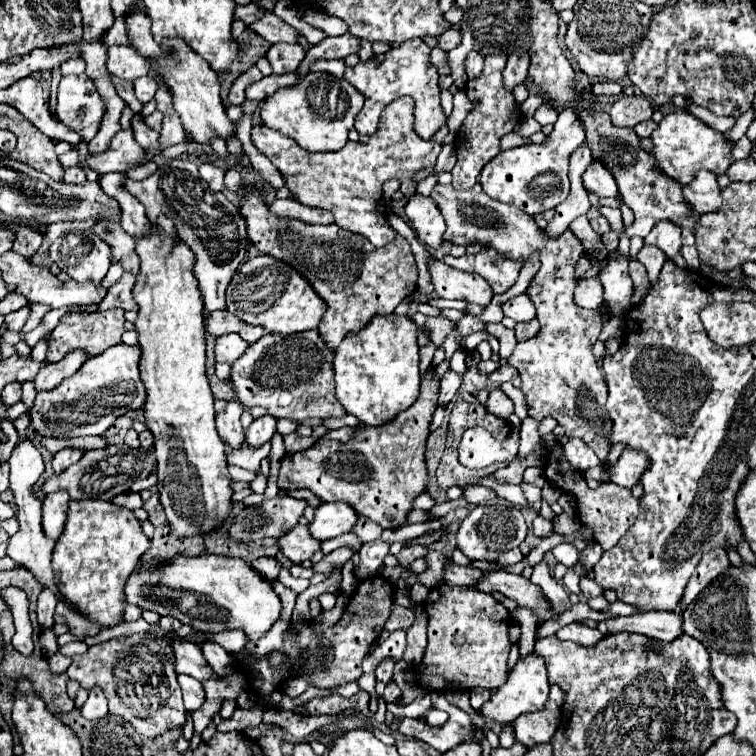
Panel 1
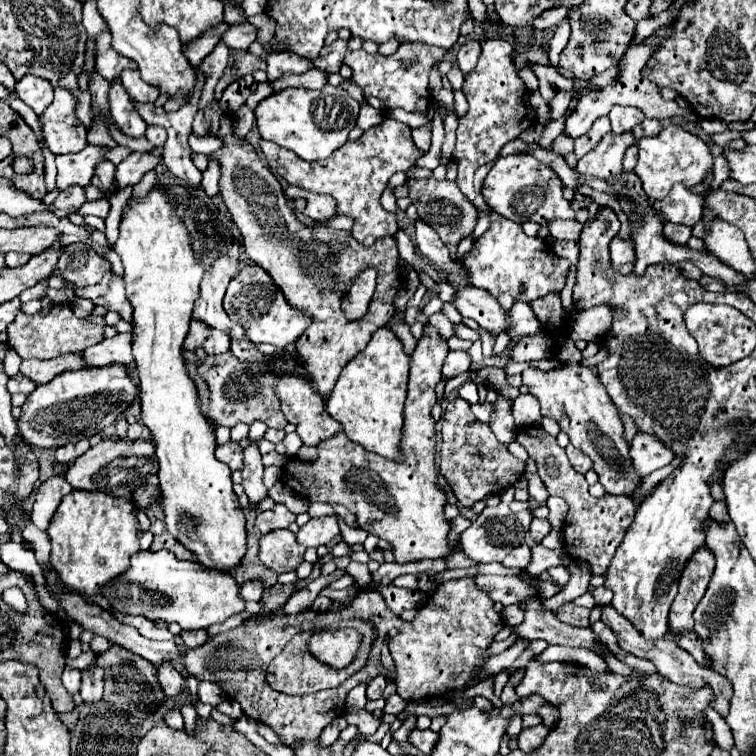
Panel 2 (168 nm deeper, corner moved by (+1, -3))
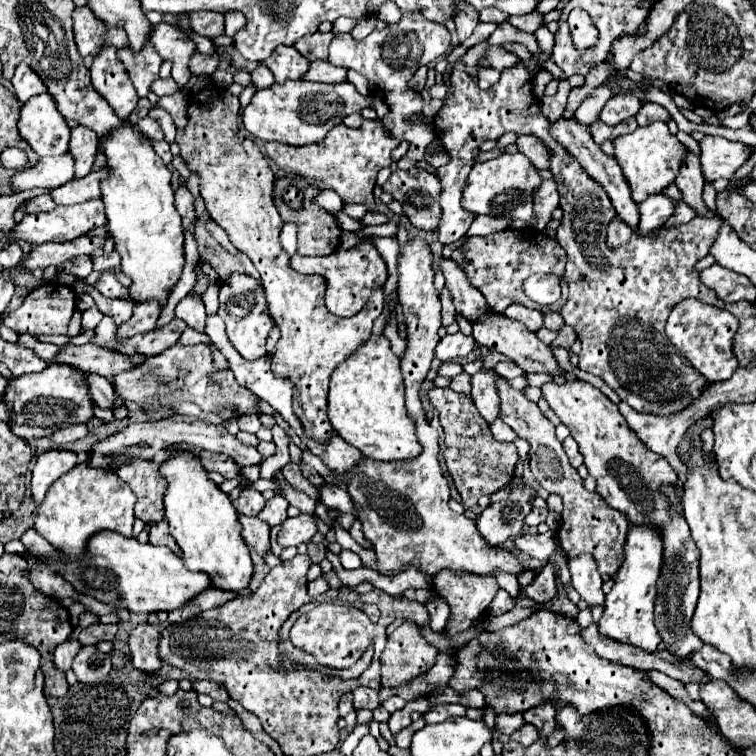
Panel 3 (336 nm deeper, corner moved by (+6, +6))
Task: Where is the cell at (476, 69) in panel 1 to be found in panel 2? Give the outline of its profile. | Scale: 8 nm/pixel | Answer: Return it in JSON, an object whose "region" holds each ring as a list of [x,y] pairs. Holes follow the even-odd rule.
{"region":[[[471,39],[465,45],[461,45],[461,49],[457,53],[457,63],[459,63],[459,67],[461,67],[463,73],[473,71],[473,67],[477,65],[479,53],[481,53],[481,47],[479,47],[477,39]]]}

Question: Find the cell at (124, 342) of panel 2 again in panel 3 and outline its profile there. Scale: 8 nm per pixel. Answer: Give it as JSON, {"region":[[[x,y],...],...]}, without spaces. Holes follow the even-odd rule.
{"region":[[[156,302],[136,304],[132,318],[118,326],[116,338],[126,340],[126,338],[132,338],[136,334],[144,334],[144,332],[154,330],[158,316],[160,316],[160,306],[156,306]]]}

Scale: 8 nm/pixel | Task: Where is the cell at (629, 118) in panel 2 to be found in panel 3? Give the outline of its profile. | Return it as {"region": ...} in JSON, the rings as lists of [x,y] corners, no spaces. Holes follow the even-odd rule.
{"region":[[[618,94],[618,96],[612,96],[608,100],[608,104],[604,106],[602,114],[600,114],[600,120],[606,122],[608,126],[614,126],[630,116],[634,116],[638,110],[640,110],[640,100],[638,98],[632,98],[632,94]]]}

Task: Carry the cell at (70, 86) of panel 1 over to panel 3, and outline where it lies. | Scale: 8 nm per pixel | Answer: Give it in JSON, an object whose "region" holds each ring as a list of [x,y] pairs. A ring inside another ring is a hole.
{"region":[[[48,92],[30,98],[22,106],[18,130],[40,158],[58,156],[68,150],[70,126],[56,110],[56,100]]]}

